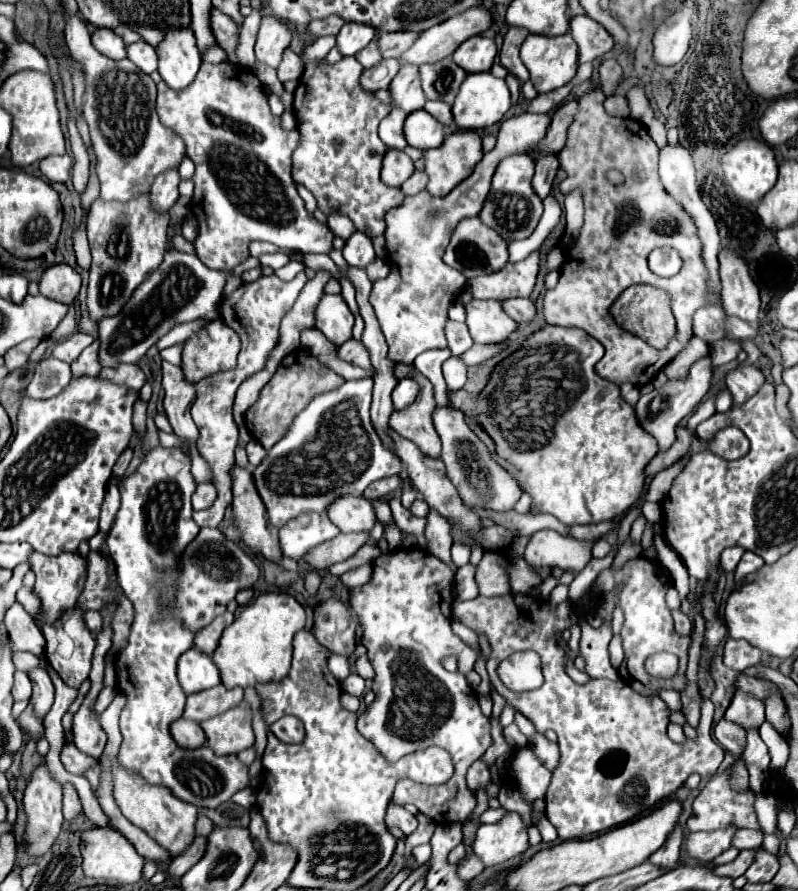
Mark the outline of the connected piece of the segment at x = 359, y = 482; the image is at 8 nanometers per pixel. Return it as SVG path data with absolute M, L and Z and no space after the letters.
M372 378L362 380L350 380L342 386L316 394L310 404L294 418L292 426L288 428L286 436L278 440L266 454L260 466L252 468L252 478L256 484L256 490L268 510L270 524L274 528L282 528L290 520L306 514L306 512L318 512L324 514L338 498L356 494L360 496L368 484L380 478L388 476L400 476L402 462L398 456L384 446L380 436L376 434L372 420L370 420L370 402L372 402Z

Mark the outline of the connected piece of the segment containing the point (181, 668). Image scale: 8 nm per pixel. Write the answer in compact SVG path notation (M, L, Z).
M190 648L178 658L178 680L186 694L194 694L198 690L218 686L220 670L208 654L200 652L198 648Z

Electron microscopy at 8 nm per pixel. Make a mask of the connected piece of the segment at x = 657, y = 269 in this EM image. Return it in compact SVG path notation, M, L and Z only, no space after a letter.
M656 248L650 256L648 256L648 266L654 274L658 276L674 276L680 266L682 266L682 258L678 256L678 252L674 248Z

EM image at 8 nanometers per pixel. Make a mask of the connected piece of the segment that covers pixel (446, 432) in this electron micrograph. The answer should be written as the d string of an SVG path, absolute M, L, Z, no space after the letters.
M436 408L432 414L434 420L434 428L442 440L442 454L440 458L446 464L448 476L452 480L452 484L456 486L460 498L476 508L492 508L498 512L506 512L512 510L514 504L518 502L518 498L522 496L516 480L502 470L500 464L496 464L486 446L476 438L476 434L472 432L472 428L464 422L464 414L458 410L450 410L450 408Z

